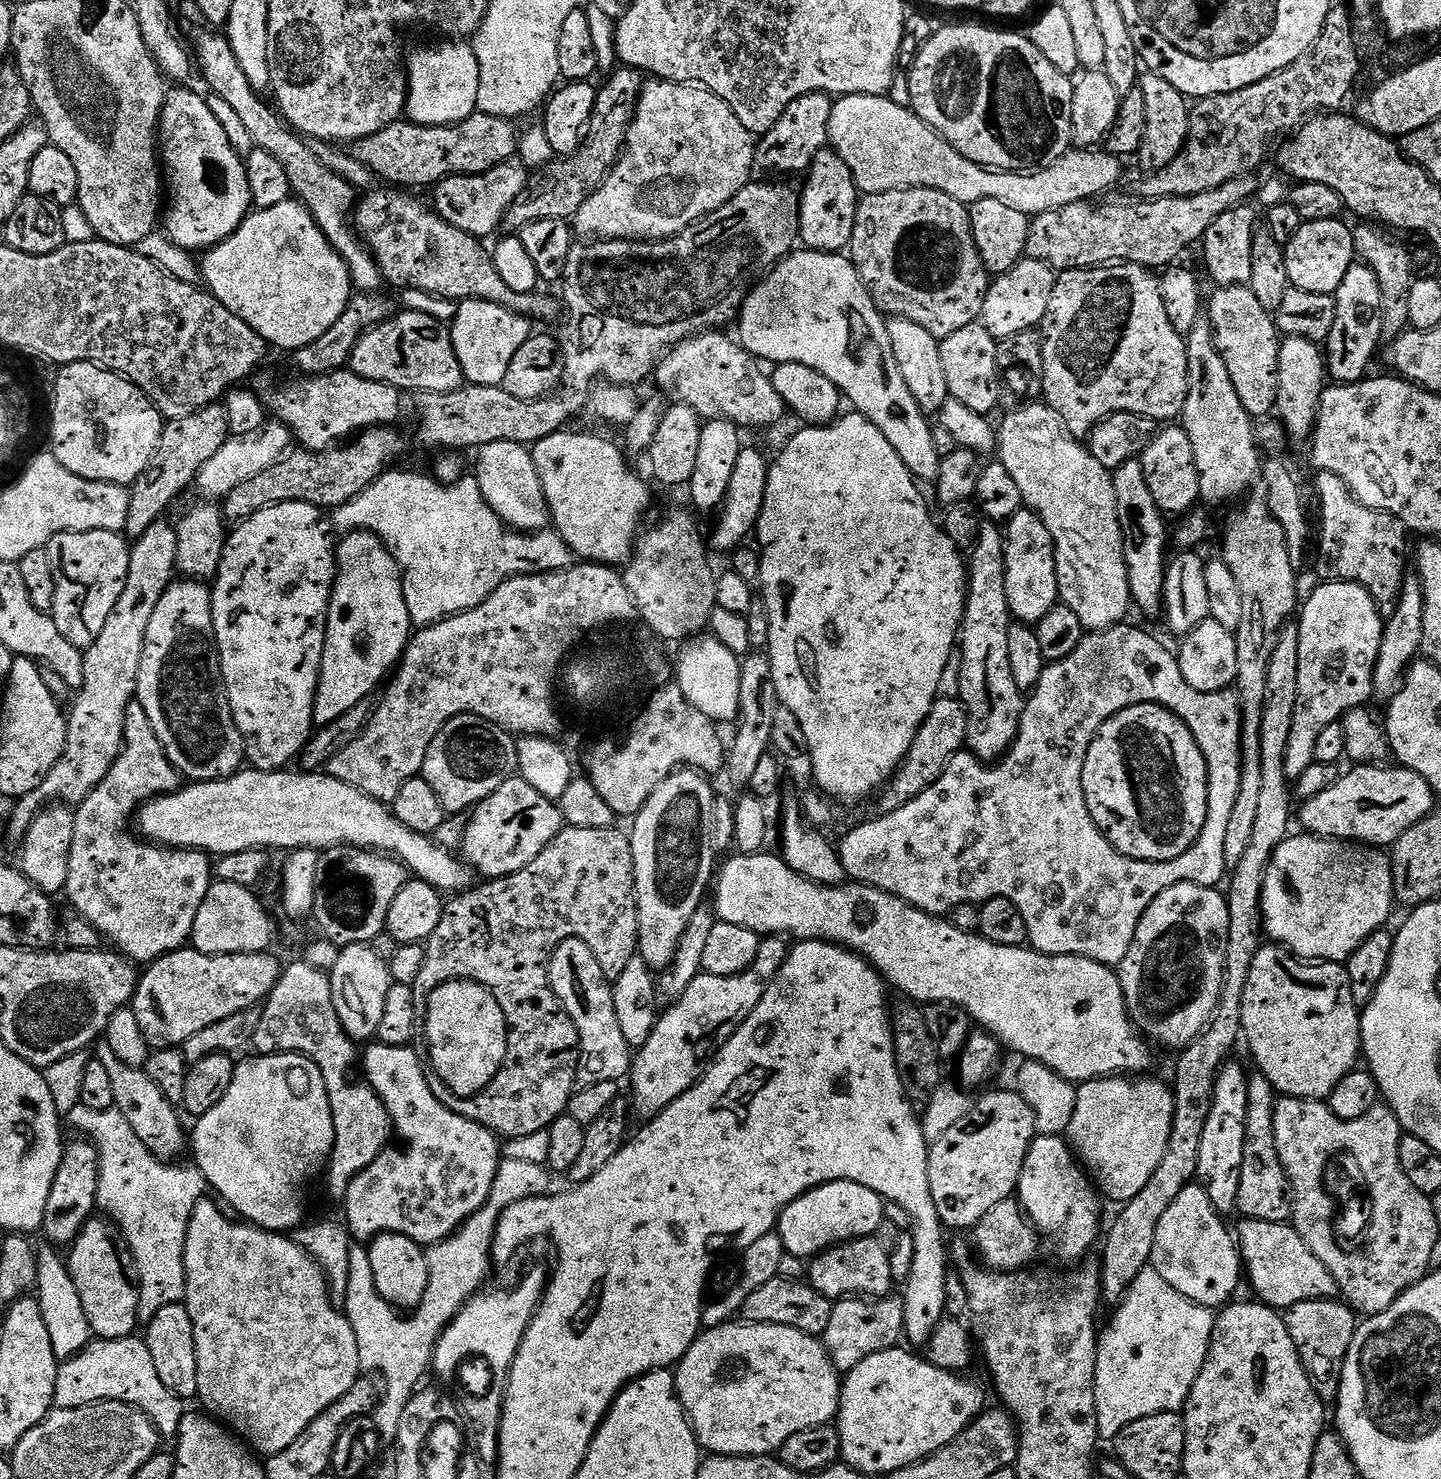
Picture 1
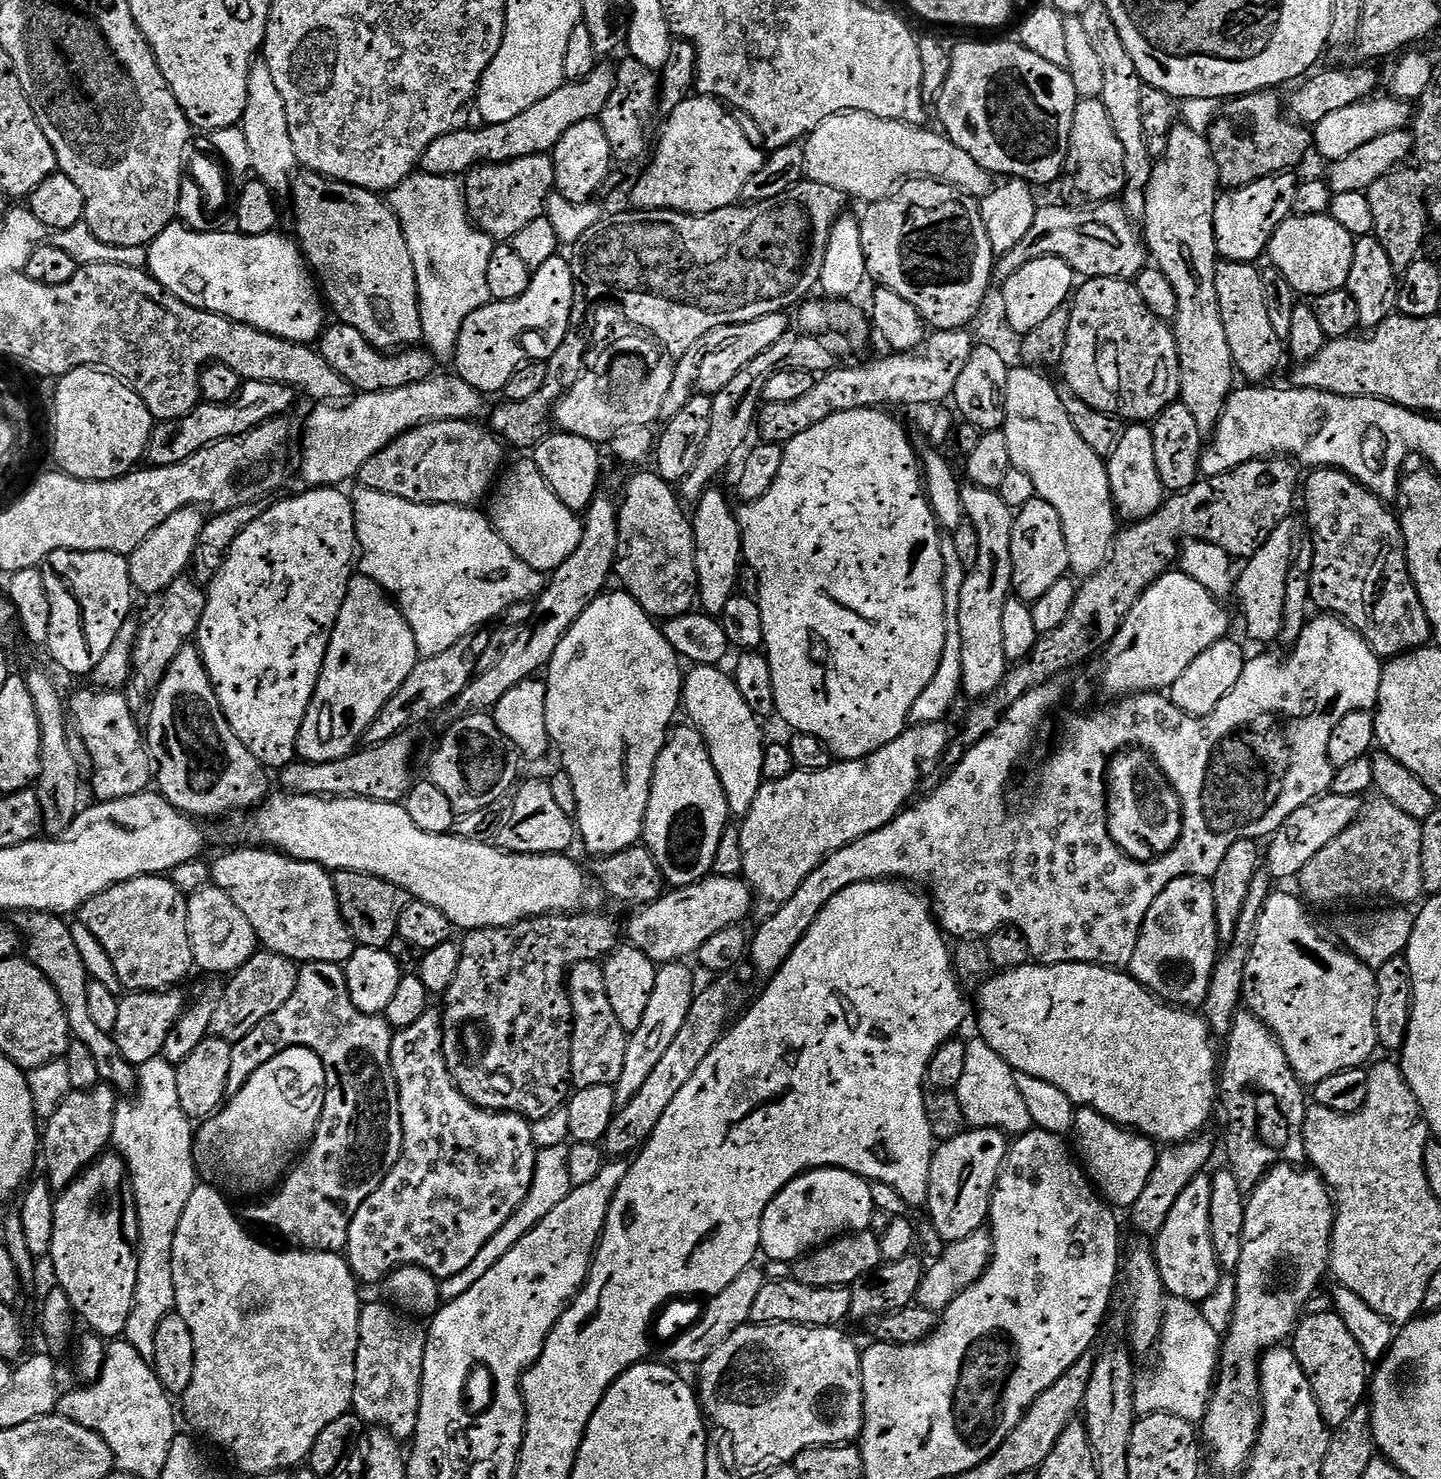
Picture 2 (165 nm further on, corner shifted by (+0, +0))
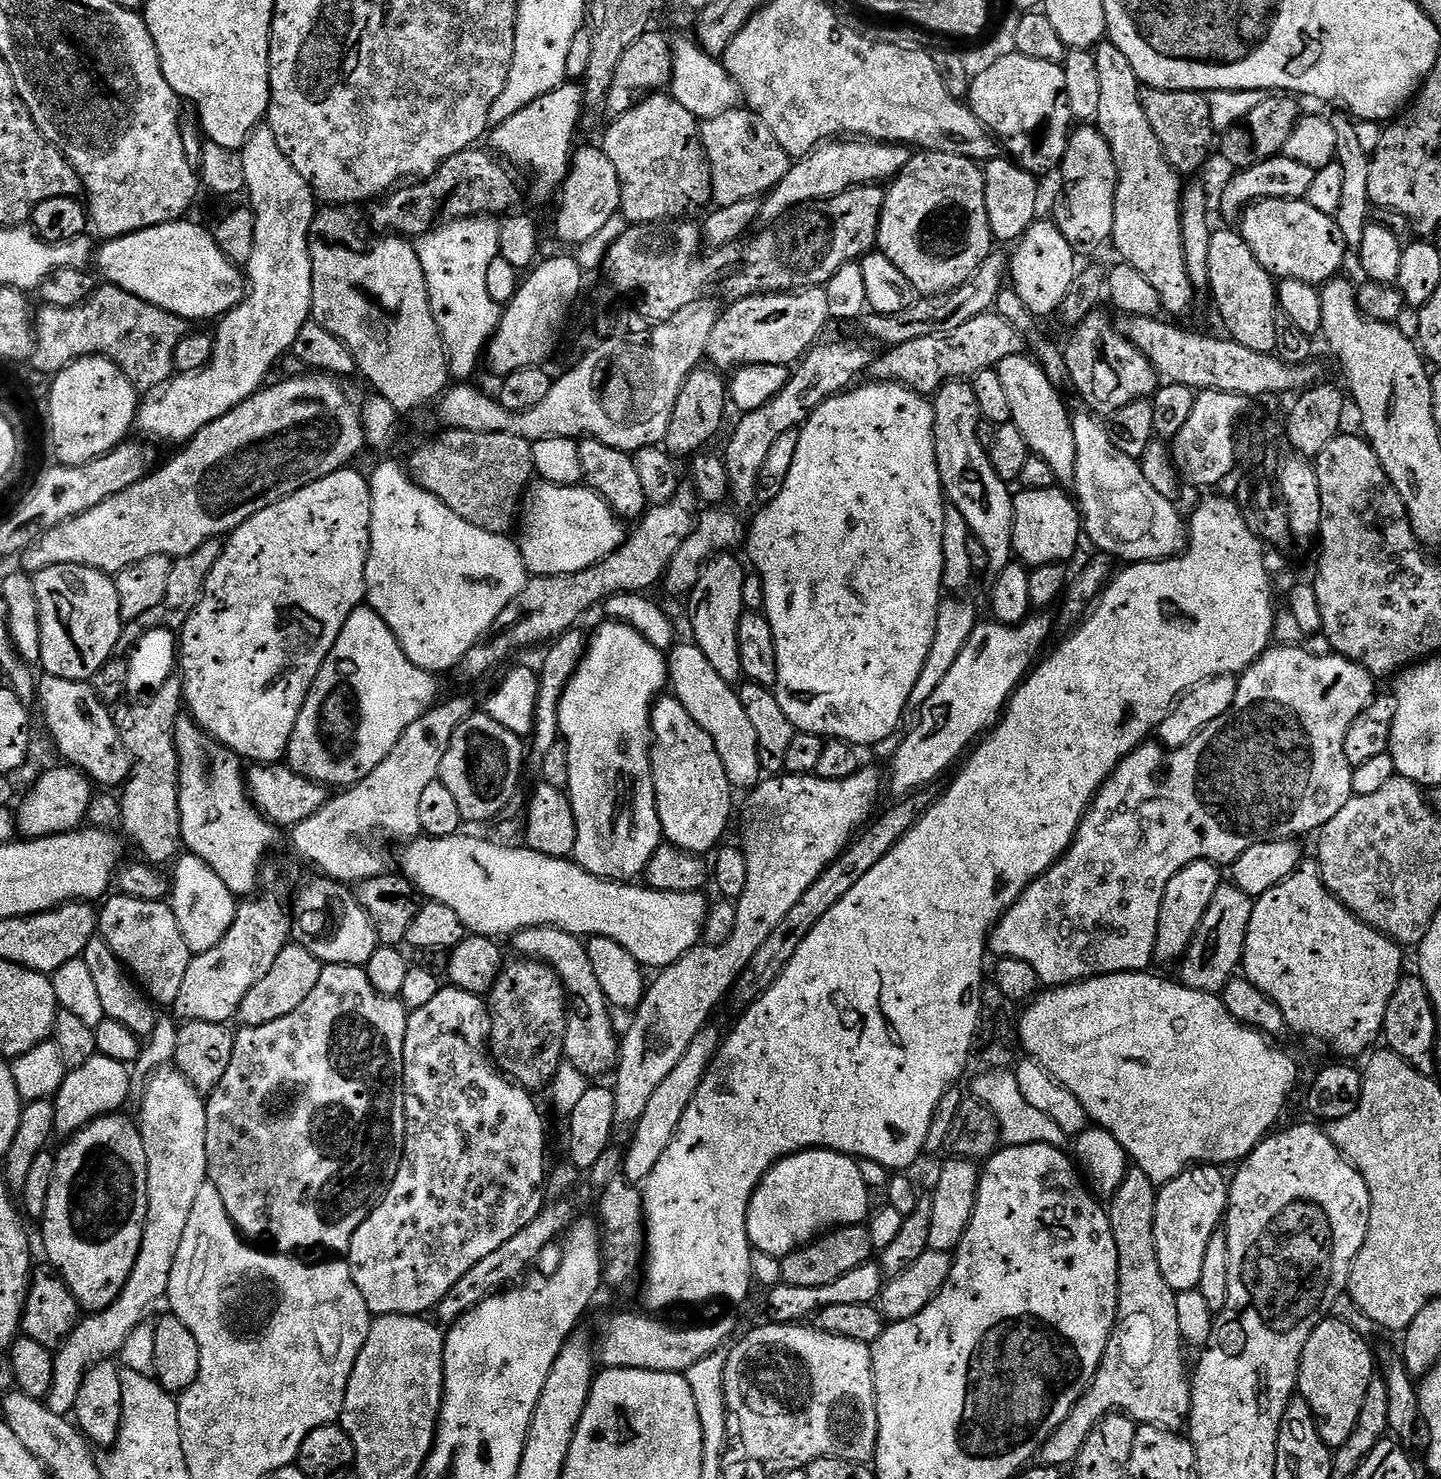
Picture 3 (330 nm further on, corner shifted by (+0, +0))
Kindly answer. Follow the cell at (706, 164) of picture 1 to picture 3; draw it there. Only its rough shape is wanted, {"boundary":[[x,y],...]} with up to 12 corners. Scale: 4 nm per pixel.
{"boundary":[[747,110],[703,121],[716,208],[763,197],[790,157]]}

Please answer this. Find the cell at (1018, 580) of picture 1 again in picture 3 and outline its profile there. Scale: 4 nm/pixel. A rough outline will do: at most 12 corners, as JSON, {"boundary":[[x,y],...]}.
{"boundary":[[1013,495],[1013,553],[1064,564],[1082,540],[1071,495]]}

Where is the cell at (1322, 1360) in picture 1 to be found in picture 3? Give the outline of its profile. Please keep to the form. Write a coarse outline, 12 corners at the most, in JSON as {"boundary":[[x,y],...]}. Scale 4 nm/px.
{"boundary":[[1323,1320],[1298,1392],[1330,1450],[1350,1438],[1377,1368],[1346,1321]]}

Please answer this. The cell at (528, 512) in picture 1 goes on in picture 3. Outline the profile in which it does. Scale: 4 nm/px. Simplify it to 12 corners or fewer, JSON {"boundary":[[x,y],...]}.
{"boundary":[[536,482],[518,543],[532,576],[574,574],[625,542],[587,486]]}

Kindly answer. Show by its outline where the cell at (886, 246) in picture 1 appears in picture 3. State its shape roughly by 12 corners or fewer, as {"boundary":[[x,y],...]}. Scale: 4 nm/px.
{"boundary":[[917,151],[876,243],[913,293],[958,290],[994,251],[983,167]]}

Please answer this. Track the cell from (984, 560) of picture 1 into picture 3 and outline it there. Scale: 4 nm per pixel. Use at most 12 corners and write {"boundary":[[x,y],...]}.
{"boundary":[[967,381],[933,397],[935,457],[951,507],[985,547],[1012,563],[1013,493],[978,438]]}

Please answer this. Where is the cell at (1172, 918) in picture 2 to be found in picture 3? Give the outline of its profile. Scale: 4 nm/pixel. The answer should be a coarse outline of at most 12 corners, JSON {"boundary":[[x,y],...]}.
{"boundary":[[1199,860],[1174,874],[1158,914],[1155,959],[1175,965],[1222,883]]}

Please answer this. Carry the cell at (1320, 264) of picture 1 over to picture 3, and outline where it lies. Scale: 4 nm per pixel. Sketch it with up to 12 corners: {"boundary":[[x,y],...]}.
{"boundary":[[1260,200],[1238,231],[1277,281],[1323,286],[1346,245],[1303,200]]}

